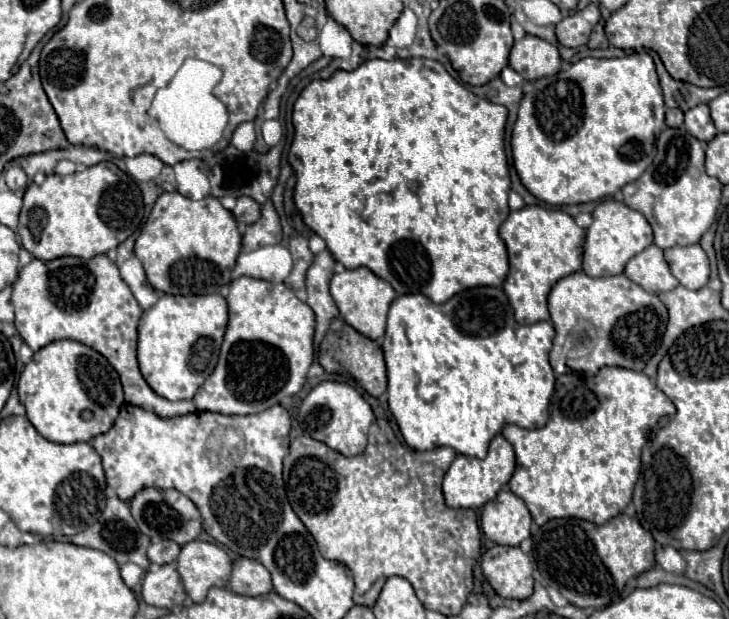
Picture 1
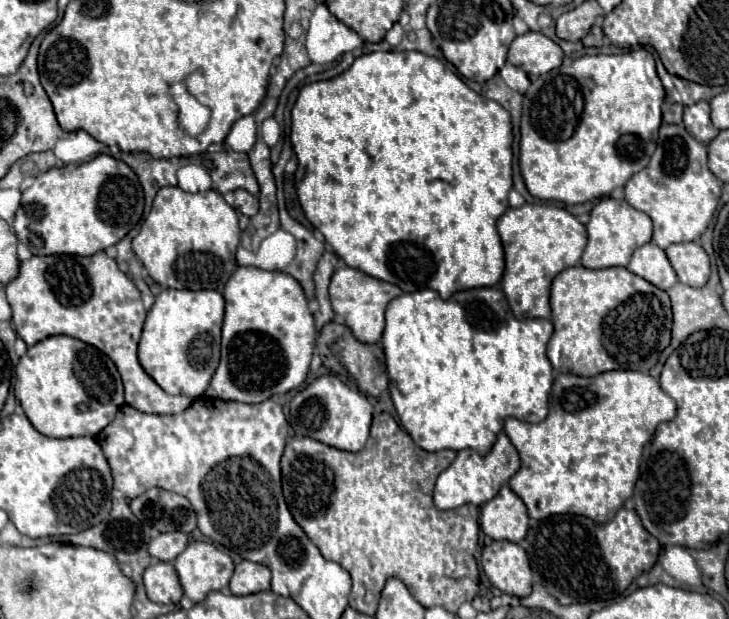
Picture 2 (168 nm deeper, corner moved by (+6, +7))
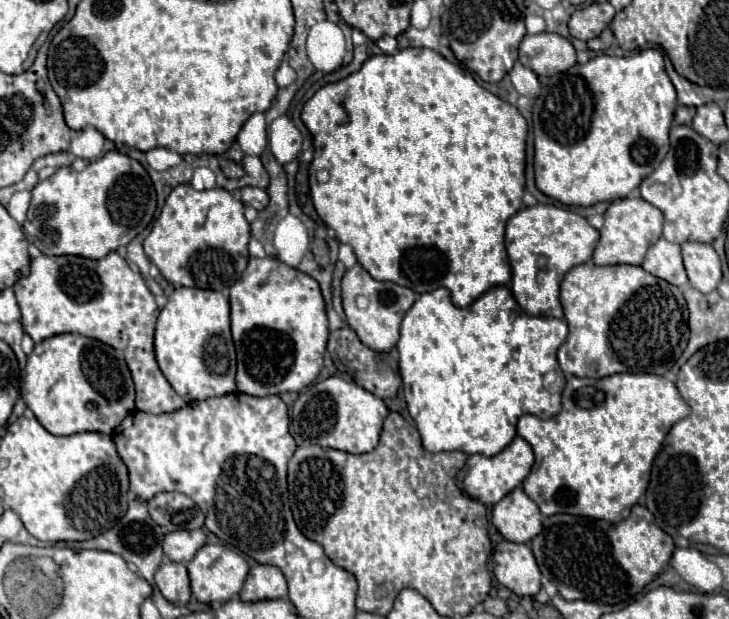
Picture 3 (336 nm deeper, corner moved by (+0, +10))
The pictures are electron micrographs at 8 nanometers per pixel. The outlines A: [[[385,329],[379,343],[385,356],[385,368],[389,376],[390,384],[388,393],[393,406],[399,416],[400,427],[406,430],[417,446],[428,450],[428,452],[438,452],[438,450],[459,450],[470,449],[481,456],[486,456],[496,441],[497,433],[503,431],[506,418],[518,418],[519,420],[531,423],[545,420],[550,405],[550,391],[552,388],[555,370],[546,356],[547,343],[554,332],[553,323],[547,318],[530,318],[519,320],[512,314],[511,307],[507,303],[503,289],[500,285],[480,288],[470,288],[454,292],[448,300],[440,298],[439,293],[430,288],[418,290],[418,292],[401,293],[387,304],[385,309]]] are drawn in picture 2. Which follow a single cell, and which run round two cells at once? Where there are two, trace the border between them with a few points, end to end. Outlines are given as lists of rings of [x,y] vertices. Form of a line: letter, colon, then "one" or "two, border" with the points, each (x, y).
A: one

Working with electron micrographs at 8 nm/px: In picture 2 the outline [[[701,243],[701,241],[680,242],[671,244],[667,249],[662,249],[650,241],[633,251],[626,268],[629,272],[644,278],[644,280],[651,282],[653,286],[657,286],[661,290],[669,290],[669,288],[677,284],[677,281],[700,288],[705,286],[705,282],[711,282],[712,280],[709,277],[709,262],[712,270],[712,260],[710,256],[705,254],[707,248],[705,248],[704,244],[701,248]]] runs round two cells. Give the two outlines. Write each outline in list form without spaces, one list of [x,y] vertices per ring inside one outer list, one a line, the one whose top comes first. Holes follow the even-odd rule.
[[[652,241],[633,251],[626,268],[661,290],[669,290],[678,281],[664,249]]]
[[[701,241],[680,242],[671,244],[667,249],[664,249],[671,267],[675,270],[675,274],[677,274],[678,281],[695,288],[703,287],[705,282],[711,282],[712,280],[709,277],[709,262],[711,263],[712,270],[712,260],[710,256],[705,254],[707,248],[705,248],[704,244],[701,248],[701,243]]]

